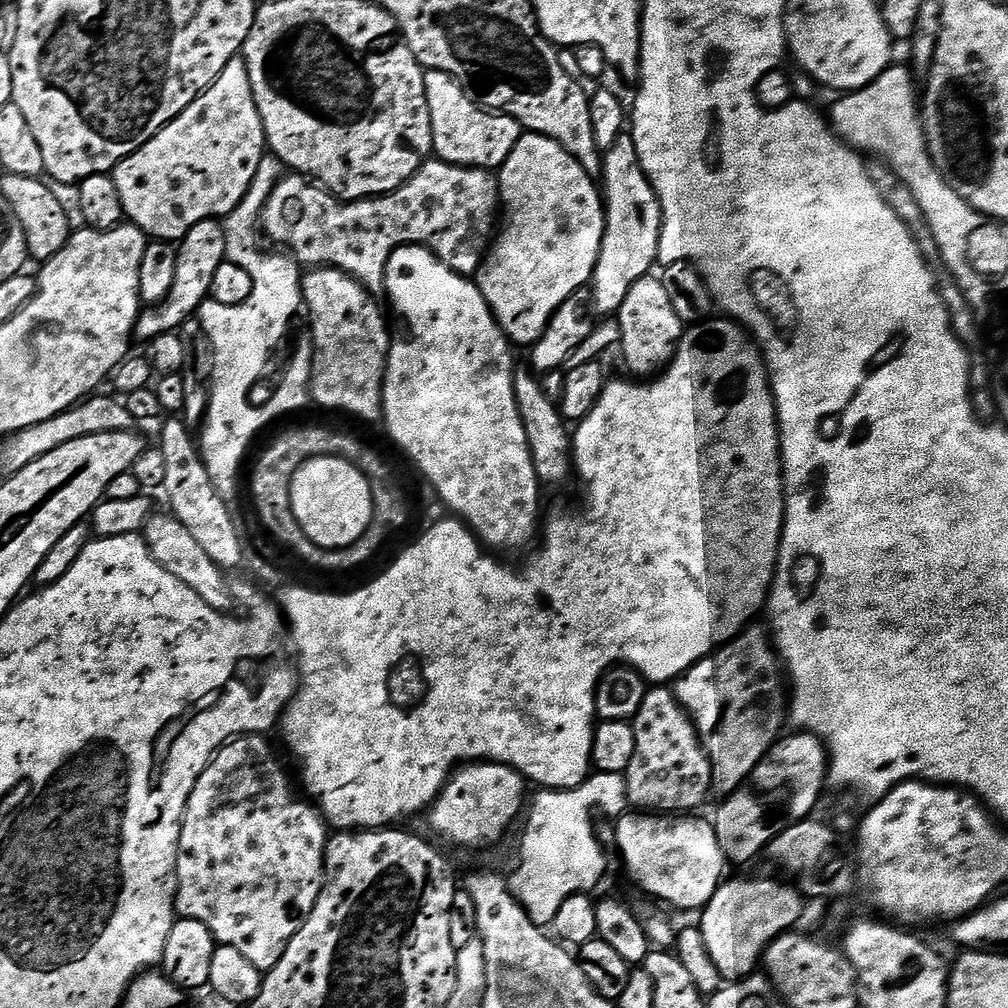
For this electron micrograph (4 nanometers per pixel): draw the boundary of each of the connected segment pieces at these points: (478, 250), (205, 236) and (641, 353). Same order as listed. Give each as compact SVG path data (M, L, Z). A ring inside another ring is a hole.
M429 158L401 188L395 188L385 196L370 196L367 200L351 202L333 196L319 183L303 175L285 175L284 179L276 183L260 212L259 227L263 235L265 232L274 243L281 244L276 246L287 250L297 264L309 269L336 268L344 271L364 285L370 293L376 294L381 291L384 267L388 265L390 254L394 249L405 248L408 244L418 244L430 249L459 276L475 277L493 243L494 229L497 227L496 212L498 216L500 207L500 182L489 169L463 168L439 158Z
M203 220L194 229L188 231L177 245L178 266L174 270L174 286L168 291L165 300L145 307L136 319L135 339L147 342L167 332L176 332L195 317L204 300L209 299L214 282L214 273L218 266L225 263L225 232L217 220Z
M649 274L634 282L616 313L616 319L620 334L618 346L633 377L650 378L667 367L667 363L676 355L676 348L684 333L684 321L675 313L661 277Z

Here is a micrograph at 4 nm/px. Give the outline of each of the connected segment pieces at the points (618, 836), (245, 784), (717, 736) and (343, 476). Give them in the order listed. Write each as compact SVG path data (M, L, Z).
M632 810L615 821L615 847L620 847L624 868L628 876L644 892L673 904L676 908L703 909L714 898L725 879L726 861L722 846L718 846L716 825L711 819L699 820L696 814L649 814L643 810Z
M245 734L228 741L223 748L216 751L212 761L202 770L190 798L186 802L184 821L180 827L180 841L176 855L176 911L185 920L202 922L210 930L217 945L238 950L238 954L246 954L246 958L261 974L278 966L278 958L286 950L290 938L304 924L304 919L314 910L314 902L318 902L320 887L324 885L324 851L330 839L326 821L311 803L296 800L296 792L288 781L288 772L280 765L276 752L272 749L269 737L264 734Z
M756 626L699 660L675 681L675 698L695 724L700 746L712 764L711 791L717 797L741 791L740 783L751 777L781 735L784 720L786 724L783 684L782 664L769 633L759 632Z
M313 456L292 476L290 502L298 526L320 548L349 548L366 536L374 515L374 484L340 456Z

